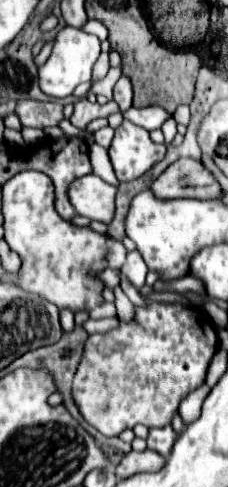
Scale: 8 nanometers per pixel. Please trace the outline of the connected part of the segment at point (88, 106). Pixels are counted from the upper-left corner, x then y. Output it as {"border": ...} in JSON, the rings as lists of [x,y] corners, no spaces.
{"border":[[[80,98],[80,100],[74,104],[74,114],[72,114],[70,122],[72,122],[76,128],[84,130],[94,118],[98,118],[98,116],[108,116],[108,114],[104,114],[102,110],[104,110],[104,106],[100,106],[98,102],[92,104],[88,98]]]}

